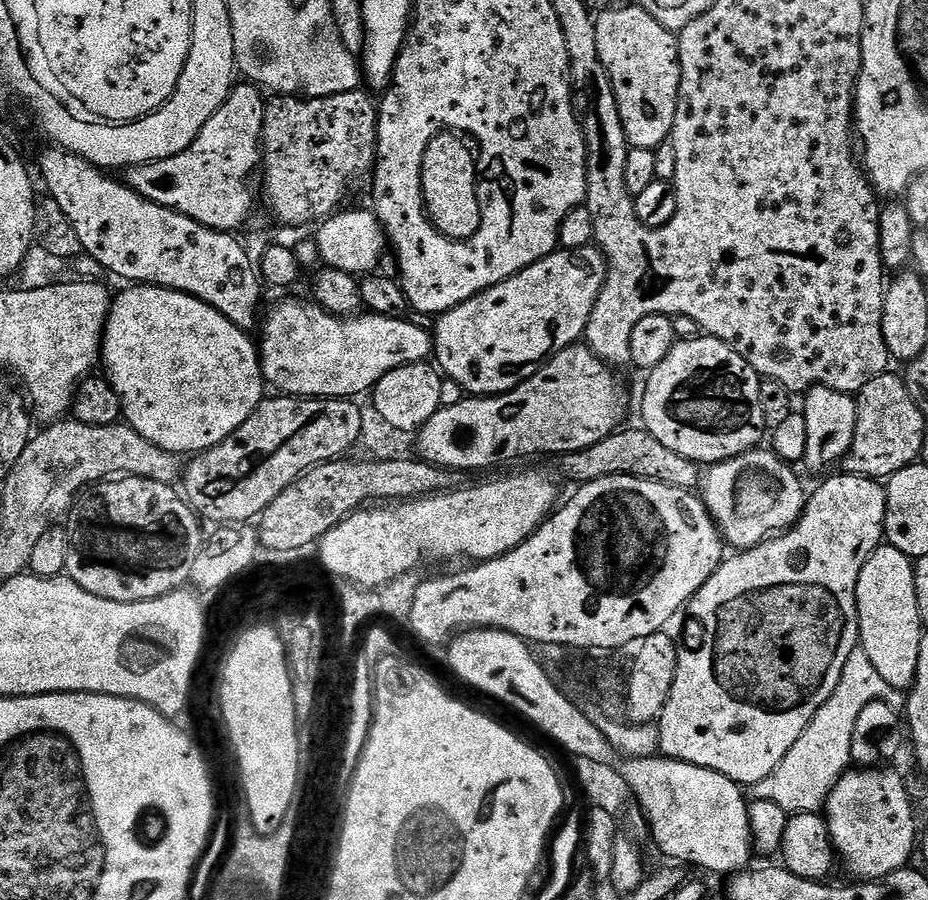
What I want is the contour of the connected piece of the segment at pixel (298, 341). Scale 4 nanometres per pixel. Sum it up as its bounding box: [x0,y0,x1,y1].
[258,300,434,398]

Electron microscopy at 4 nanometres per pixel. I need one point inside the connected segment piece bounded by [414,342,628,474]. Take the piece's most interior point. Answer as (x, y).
(574, 400)

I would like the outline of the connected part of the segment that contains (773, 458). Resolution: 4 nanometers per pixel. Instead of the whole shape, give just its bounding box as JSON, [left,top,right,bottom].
[702,446,806,550]

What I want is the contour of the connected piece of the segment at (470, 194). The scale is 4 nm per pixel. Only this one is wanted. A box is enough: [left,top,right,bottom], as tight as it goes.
[420,131,481,240]

